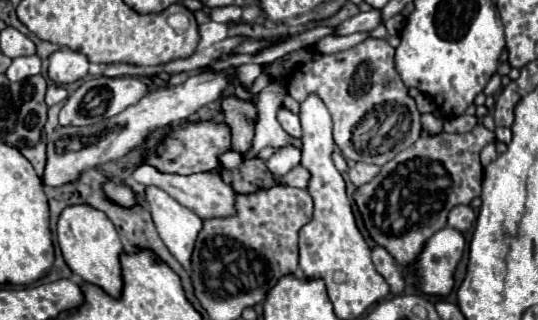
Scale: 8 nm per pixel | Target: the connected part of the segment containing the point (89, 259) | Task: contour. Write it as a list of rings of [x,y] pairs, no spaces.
[[[71,205],[63,209],[57,221],[57,239],[59,239],[63,259],[75,275],[79,275],[85,283],[99,285],[113,297],[121,295],[119,255],[123,253],[123,243],[111,219],[103,211],[91,205]]]

